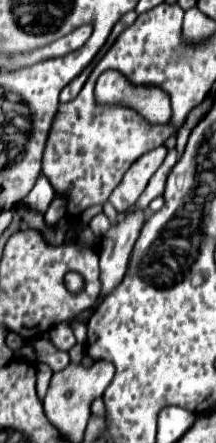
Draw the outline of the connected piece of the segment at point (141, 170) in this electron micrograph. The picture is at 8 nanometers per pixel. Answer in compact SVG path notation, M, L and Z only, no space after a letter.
M157 147L157 149L149 151L149 153L145 153L143 157L139 157L129 167L129 171L125 173L125 177L121 179L121 183L115 187L115 191L109 197L109 203L117 209L117 213L125 213L131 205L137 203L137 199L145 191L151 175L163 163L165 155L167 155L165 147Z

